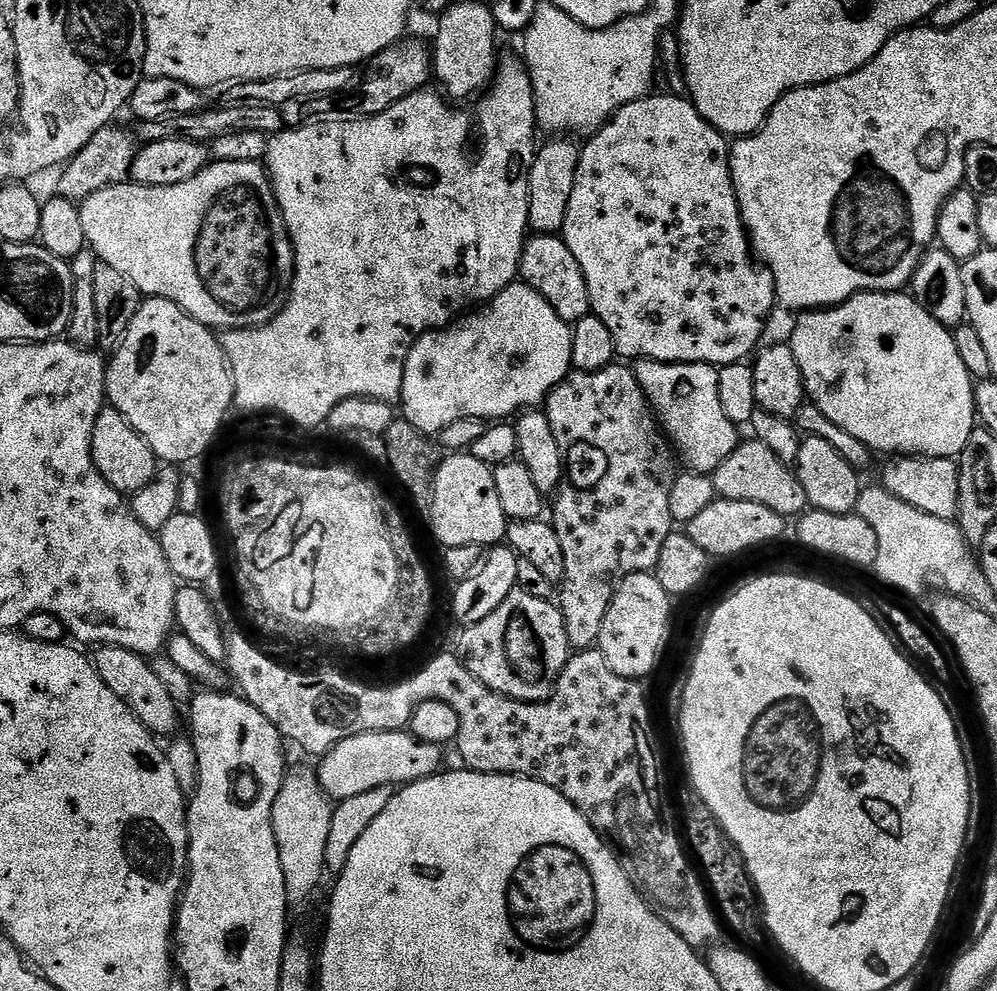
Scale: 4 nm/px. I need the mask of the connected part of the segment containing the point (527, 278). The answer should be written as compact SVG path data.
M529 235L524 242L518 276L523 283L542 294L542 298L546 298L550 306L554 306L558 318L562 318L570 326L591 313L590 290L586 290L582 266L578 266L578 258L570 254L566 242L559 235Z

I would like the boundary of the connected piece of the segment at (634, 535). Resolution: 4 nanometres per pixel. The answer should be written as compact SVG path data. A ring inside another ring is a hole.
M619 363L608 364L597 372L569 371L567 378L549 394L546 401L548 421L554 430L554 438L558 438L558 446L564 452L564 477L560 487L554 493L556 505L553 508L551 505L550 508L550 522L558 534L558 542L562 542L562 559L566 562L564 576L558 585L558 607L566 626L568 643L576 650L592 650L599 645L602 622L606 622L606 610L614 598L616 587L630 574L652 572L658 562L658 554L662 554L662 546L666 543L666 538L670 538L670 534L674 530L674 521L670 514L670 486L674 486L678 475L677 461L674 459L673 449L652 411L652 405L644 397L644 391L638 382L635 371L631 367L623 368Z

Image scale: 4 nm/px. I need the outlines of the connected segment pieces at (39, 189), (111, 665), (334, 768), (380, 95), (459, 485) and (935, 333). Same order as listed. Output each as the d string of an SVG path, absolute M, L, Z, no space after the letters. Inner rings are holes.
M116 124L108 125L94 134L94 138L75 155L74 159L66 162L63 168L47 167L46 170L31 175L24 183L37 204L45 205L59 195L68 200L83 202L98 190L125 183L131 175L138 141L129 129L126 131L117 126Z
M113 644L97 647L95 652L96 673L102 678L102 682L106 682L106 686L110 686L110 690L114 690L114 694L118 694L118 698L122 698L122 702L126 702L126 706L140 719L142 726L146 726L157 738L175 737L176 727L180 724L180 712L176 709L176 700L172 697L171 690L164 685L163 678L148 665L151 663L136 652Z
M408 730L354 734L319 757L316 777L324 795L332 802L339 802L366 794L366 790L378 790L378 786L403 786L435 776L444 760L440 752L443 752L441 745L422 742Z
M405 38L399 44L391 44L389 48L379 52L374 59L367 61L364 70L364 81L360 85L359 83L355 85L356 93L354 88L351 94L341 94L337 97L323 96L317 100L307 101L303 105L304 112L308 115L305 117L312 120L327 120L332 117L341 120L361 120L363 116L377 116L382 114L382 110L390 110L394 102L429 87L434 76L432 48L424 45L420 40Z
M448 454L441 459L436 468L432 488L432 514L430 517L432 532L444 548L454 546L496 546L507 537L508 516L502 510L502 501L498 498L498 486L494 486L494 471L471 454Z
M907 291L898 292L859 292L846 302L837 304L835 308L823 310L809 310L801 312L796 318L796 329L792 339L794 358L798 361L798 370L802 370L804 391L807 399L822 410L834 426L842 426L849 434L854 434L858 442L862 442L873 453L892 452L896 456L933 456L934 458L956 458L970 442L970 434L978 427L976 403L974 402L974 381L972 375L966 370L962 357L954 346L954 338L949 329L943 328L933 316L916 300L916 297Z

